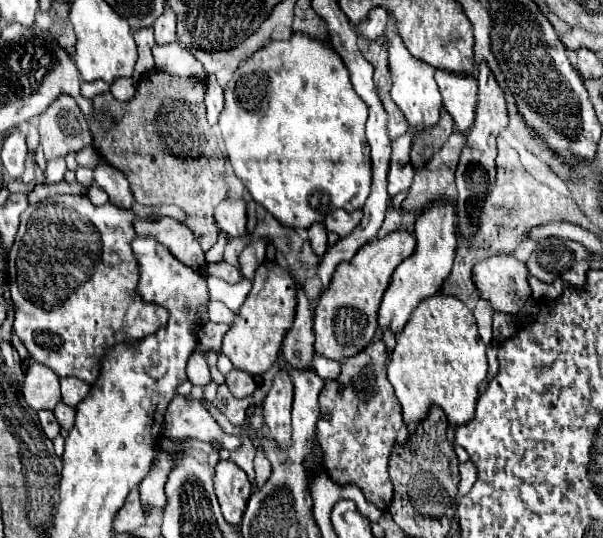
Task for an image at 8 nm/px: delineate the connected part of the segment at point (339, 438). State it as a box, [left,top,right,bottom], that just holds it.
[318,340,406,512]

